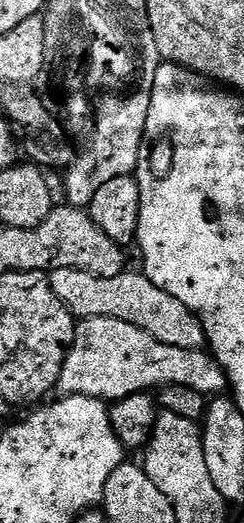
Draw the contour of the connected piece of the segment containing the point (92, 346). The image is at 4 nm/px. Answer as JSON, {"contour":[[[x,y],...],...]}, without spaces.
{"contour":[[[83,318],[75,329],[75,341],[61,370],[60,397],[88,396],[104,402],[124,400],[160,388],[188,388],[208,398],[219,398],[228,391],[225,370],[210,351],[181,350],[181,346],[165,346],[145,330],[117,318]]]}

